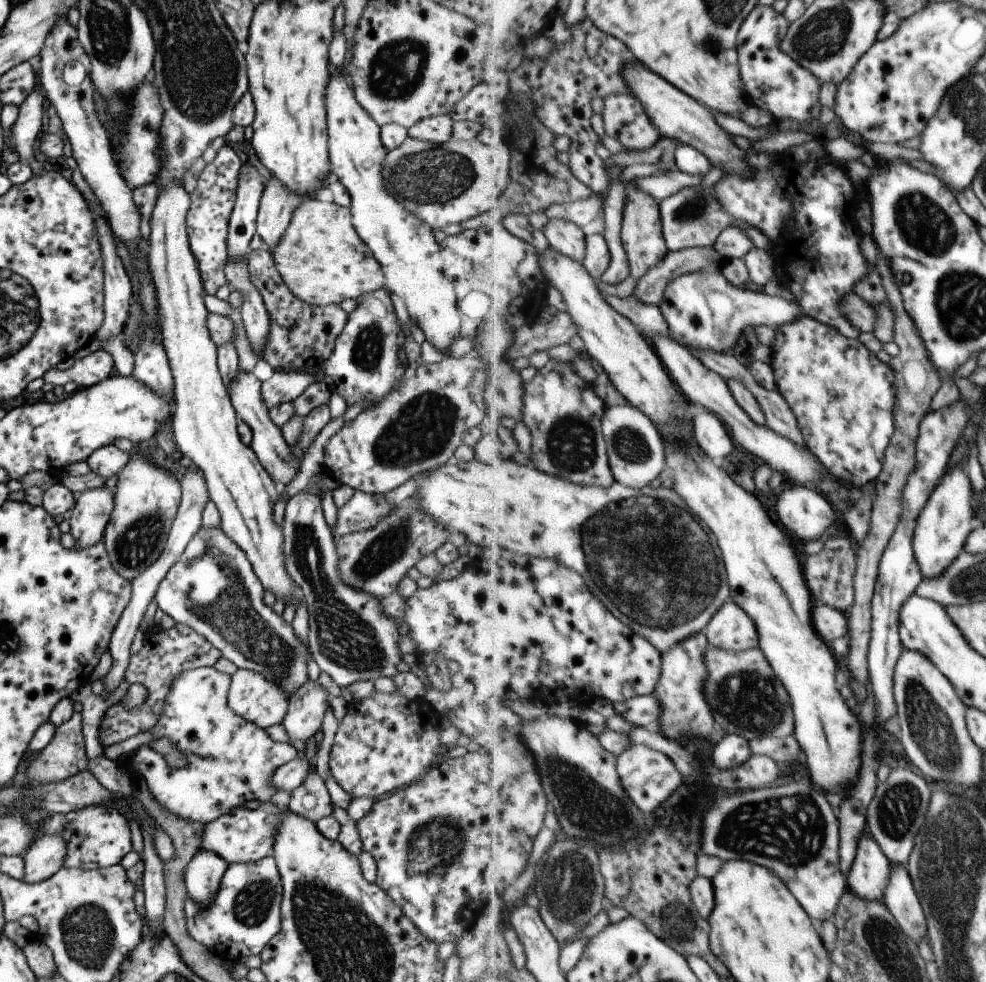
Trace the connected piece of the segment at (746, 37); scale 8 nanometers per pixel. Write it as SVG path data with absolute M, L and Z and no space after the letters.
M758 4L737 36L740 76L752 104L772 114L775 122L795 120L805 128L821 114L819 92L822 84L793 56L787 54L784 39L790 24L784 13Z

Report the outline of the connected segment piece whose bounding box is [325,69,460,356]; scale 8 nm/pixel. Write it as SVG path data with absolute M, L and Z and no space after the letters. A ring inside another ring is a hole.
M334 69L330 71L325 84L328 160L330 172L349 196L350 224L381 266L385 290L403 300L409 319L415 320L413 324L421 329L425 341L447 356L447 348L459 337L460 319L453 286L441 272L438 243L427 224L409 214L385 192L381 168L386 151L379 140L380 128L357 104L343 74Z

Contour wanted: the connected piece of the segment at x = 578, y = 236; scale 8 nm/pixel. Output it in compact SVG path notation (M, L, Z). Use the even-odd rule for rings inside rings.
M553 218L553 220L548 220L542 232L550 247L577 262L585 262L586 236L577 224L563 218Z

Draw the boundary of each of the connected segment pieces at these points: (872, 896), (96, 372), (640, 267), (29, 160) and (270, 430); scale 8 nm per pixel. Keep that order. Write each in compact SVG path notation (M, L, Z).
M863 832L849 872L848 887L864 900L883 900L885 886L889 886L891 863L877 840Z
M95 350L83 358L79 358L71 368L59 372L59 370L49 370L40 378L44 383L55 386L62 386L65 382L75 382L78 388L90 388L105 380L115 373L111 356L105 350Z
M633 181L627 183L626 190L626 202L624 210L624 222L622 225L622 242L627 252L630 276L621 283L615 285L609 285L601 282L601 280L595 280L595 284L599 286L601 294L604 296L613 296L615 298L628 298L634 295L639 280L643 275L647 275L653 268L657 268L670 253L667 242L664 238L663 221L661 220L660 204L657 204L657 200L653 196L649 196L647 192L639 190Z
M37 84L31 90L31 94L18 107L17 118L8 129L9 136L3 137L2 145L12 150L12 153L17 154L18 162L29 166L32 176L45 172L33 154L33 144L41 134L41 124L43 124L43 100L45 100L45 96L41 89L41 86Z
M239 370L239 374L233 380L229 380L229 384L225 388L236 418L245 422L251 432L252 438L249 447L253 450L257 462L269 474L269 478L276 486L282 487L289 484L295 478L295 474L299 472L300 460L293 460L279 428L269 420L267 406L261 400L259 380L251 372Z

